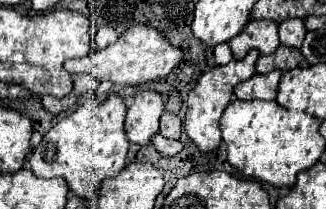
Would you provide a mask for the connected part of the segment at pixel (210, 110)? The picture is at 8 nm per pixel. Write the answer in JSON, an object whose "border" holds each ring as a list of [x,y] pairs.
{"border":[[[250,50],[246,54],[246,58],[242,58],[242,60],[232,60],[226,66],[216,66],[212,70],[208,70],[198,78],[196,86],[190,90],[190,94],[188,94],[188,110],[186,110],[186,118],[184,118],[184,132],[198,146],[200,152],[212,152],[212,150],[216,150],[220,146],[220,142],[222,142],[220,128],[218,128],[220,116],[226,110],[226,106],[230,104],[230,100],[232,100],[234,86],[248,80],[248,78],[252,78],[256,74],[254,64],[256,64],[258,56],[260,54],[256,50]]]}

